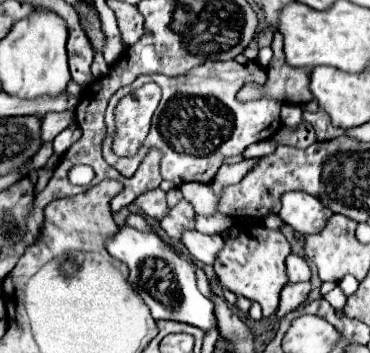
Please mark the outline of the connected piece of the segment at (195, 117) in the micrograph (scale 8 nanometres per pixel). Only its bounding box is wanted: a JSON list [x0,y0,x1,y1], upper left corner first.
[102,56,280,186]

